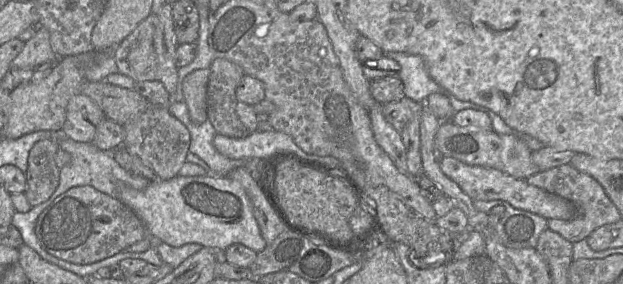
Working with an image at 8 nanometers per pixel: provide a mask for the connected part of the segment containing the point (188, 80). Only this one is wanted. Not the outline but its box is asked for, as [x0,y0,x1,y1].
[182,68,209,124]

